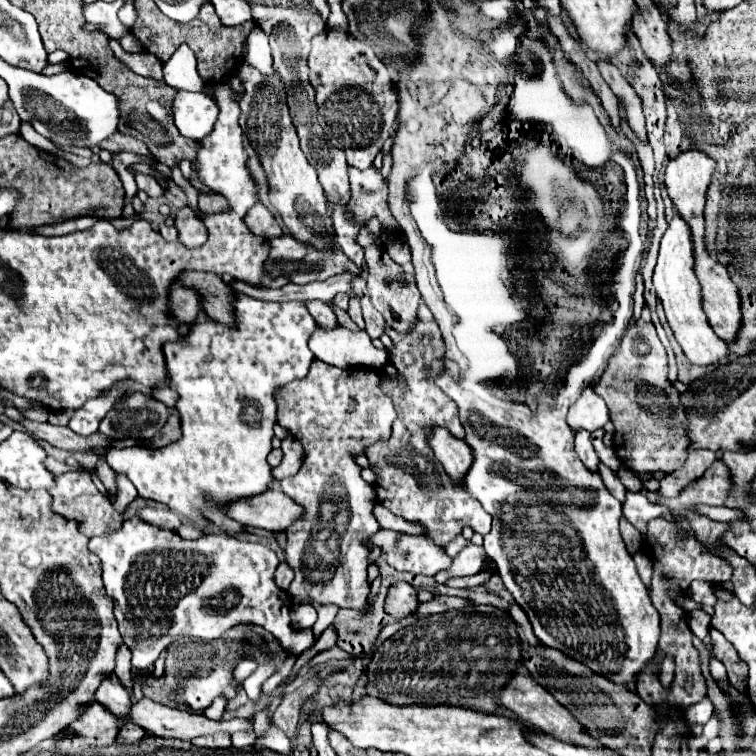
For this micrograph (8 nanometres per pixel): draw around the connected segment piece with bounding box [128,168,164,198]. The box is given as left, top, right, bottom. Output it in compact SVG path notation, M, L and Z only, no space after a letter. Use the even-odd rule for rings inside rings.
M128 168L132 172L132 176L136 178L136 184L138 184L138 190L146 192L150 198L160 198L164 194L164 188L150 176L150 174L138 174L136 170Z

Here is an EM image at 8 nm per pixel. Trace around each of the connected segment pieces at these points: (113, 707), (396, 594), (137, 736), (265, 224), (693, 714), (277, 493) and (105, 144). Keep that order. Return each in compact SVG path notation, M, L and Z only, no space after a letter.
M108 676L98 692L96 692L96 700L104 706L110 708L110 712L114 714L128 714L130 710L130 694L126 692L126 688L120 682L112 682L112 678Z
M398 582L398 584L392 584L388 588L388 594L386 594L386 602L384 602L384 610L392 616L392 618L406 618L410 616L418 606L418 600L416 600L416 590L406 584L406 582Z
M124 724L122 730L118 732L118 742L120 744L136 744L146 736L146 732L142 728L138 728L136 724Z
M256 204L254 208L250 208L250 212L244 216L244 224L250 228L250 232L258 236L266 236L268 240L284 234L274 214L268 208L264 208L264 204Z
M708 698L700 700L698 704L692 705L685 712L685 719L688 721L688 724L694 724L696 722L696 724L702 724L704 726L710 720L710 716L712 716L712 702Z
M272 486L270 492L230 502L224 512L240 524L276 532L294 524L294 520L302 514L302 508L294 504L294 500L290 500L278 486Z
M114 132L112 136L108 136L106 140L102 140L102 148L108 150L108 148L114 148L110 150L112 154L116 152L134 152L134 154L148 154L148 146L140 140L136 140L134 136L126 136L126 134L120 134L120 132Z

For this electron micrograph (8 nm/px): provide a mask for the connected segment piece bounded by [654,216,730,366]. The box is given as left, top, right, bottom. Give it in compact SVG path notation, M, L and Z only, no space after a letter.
M674 216L666 234L660 242L660 256L654 270L654 288L664 306L666 320L682 346L684 354L692 364L698 366L718 366L726 364L728 358L728 344L718 340L710 324L706 324L706 314L702 312L702 298L698 292L698 278L694 276L694 256L692 256L692 236L688 224Z

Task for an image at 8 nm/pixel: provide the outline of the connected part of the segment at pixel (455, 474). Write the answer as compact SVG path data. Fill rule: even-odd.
M434 426L428 434L428 446L454 482L458 482L466 474L466 468L470 468L470 446L464 440L452 436L446 428Z

